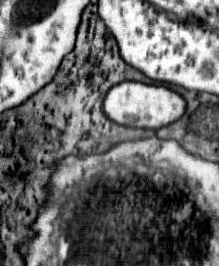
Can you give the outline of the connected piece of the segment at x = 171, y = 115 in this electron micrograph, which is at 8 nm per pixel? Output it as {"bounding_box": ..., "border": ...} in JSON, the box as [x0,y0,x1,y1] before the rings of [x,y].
{"bounding_box":[103,82,185,128],"border":[[[121,82],[107,92],[103,102],[103,112],[107,114],[109,120],[123,126],[161,128],[183,116],[185,100],[167,86],[155,86],[155,84],[143,84],[143,82]]]}

